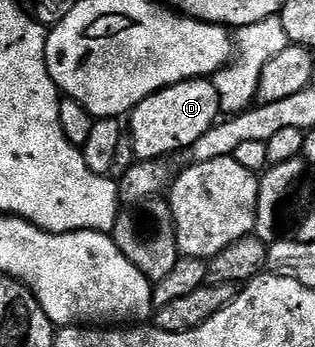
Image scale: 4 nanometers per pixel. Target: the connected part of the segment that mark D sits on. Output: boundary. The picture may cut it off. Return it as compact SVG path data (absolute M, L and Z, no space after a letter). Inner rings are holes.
M199 78L185 80L167 88L161 88L148 98L144 98L134 107L128 116L128 144L134 147L134 152L139 161L161 161L162 156L174 152L177 148L193 149L194 143L208 130L219 123L220 98L213 79ZM130 120L130 124L129 124Z

